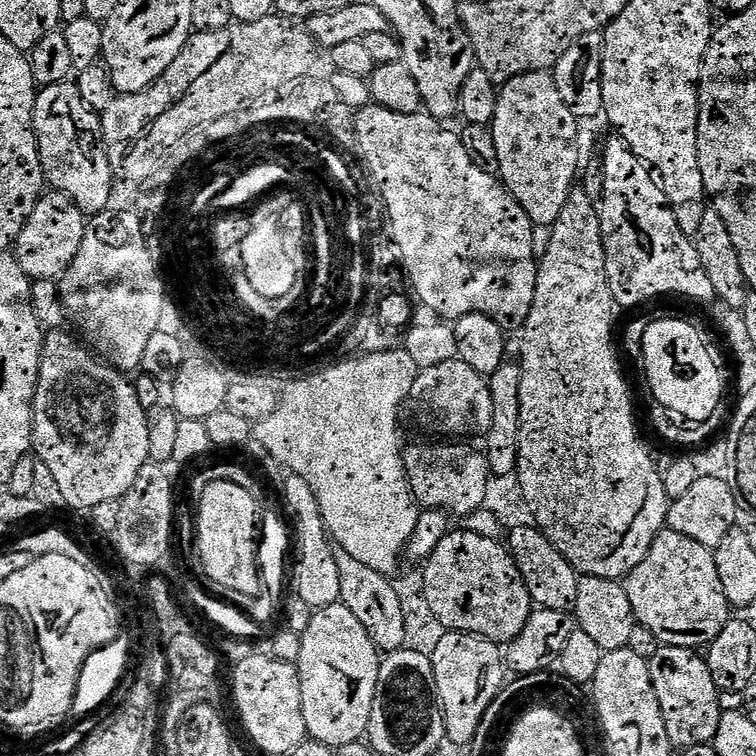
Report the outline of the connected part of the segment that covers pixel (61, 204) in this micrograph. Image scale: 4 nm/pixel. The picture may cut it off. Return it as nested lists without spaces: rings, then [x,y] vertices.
[[[52,190],[41,196],[24,228],[14,241],[15,255],[20,258],[20,265],[33,281],[52,280],[63,276],[72,265],[78,250],[84,241],[86,213],[75,200],[63,190]]]

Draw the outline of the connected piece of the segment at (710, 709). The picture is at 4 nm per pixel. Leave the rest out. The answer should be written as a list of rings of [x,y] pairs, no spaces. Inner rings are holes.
[[[660,646],[657,649],[650,656],[652,681],[673,745],[683,750],[693,748],[695,744],[709,743],[720,725],[722,693],[714,682],[714,674],[710,674],[707,659],[695,648]]]

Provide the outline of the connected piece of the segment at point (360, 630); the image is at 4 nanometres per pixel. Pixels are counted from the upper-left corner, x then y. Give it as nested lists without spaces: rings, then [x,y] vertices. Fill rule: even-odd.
[[[342,602],[328,604],[325,608],[313,611],[312,620],[301,640],[302,654],[298,667],[309,737],[333,750],[363,741],[368,735],[372,712],[378,707],[378,693],[382,688],[382,656],[376,647],[376,641],[372,639],[366,626],[362,626],[354,610],[350,610]]]

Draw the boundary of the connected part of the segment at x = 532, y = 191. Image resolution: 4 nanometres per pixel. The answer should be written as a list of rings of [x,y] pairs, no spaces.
[[[527,72],[509,80],[499,89],[490,127],[498,150],[498,176],[504,187],[526,210],[533,225],[555,224],[577,183],[582,128],[581,121],[562,102],[555,75]]]

